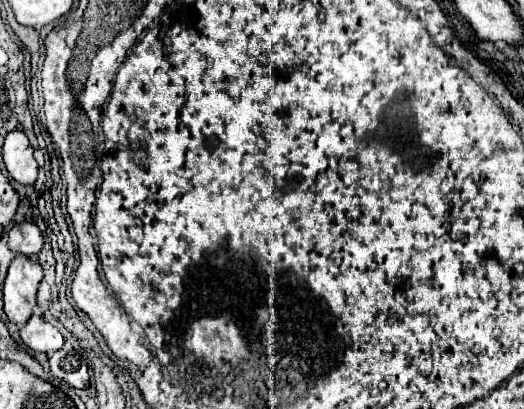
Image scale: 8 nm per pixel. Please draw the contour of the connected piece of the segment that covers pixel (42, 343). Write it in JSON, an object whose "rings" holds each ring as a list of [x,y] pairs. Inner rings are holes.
{"rings":[[[33,315],[19,333],[21,333],[21,341],[29,349],[45,355],[55,353],[57,349],[63,347],[63,335],[51,323],[47,323],[43,317],[37,315]]]}

